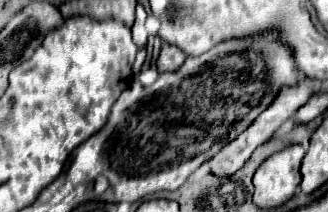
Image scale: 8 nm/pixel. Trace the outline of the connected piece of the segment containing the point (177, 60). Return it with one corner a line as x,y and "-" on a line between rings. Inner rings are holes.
162,44
156,66
158,66
158,72
174,72
184,64
184,60
186,60
186,54
182,50
170,44

